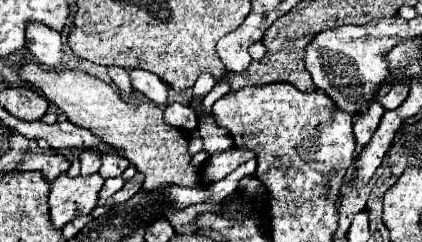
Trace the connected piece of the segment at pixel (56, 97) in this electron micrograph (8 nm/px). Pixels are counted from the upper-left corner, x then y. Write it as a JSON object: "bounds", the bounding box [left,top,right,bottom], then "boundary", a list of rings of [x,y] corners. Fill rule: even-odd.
{"bounds":[21,62,201,190],"boundary":[[[27,62],[21,68],[23,80],[27,80],[31,86],[41,90],[47,100],[57,104],[67,118],[81,126],[91,130],[93,134],[101,136],[109,146],[121,148],[125,152],[125,158],[141,172],[145,174],[143,190],[153,190],[163,184],[181,184],[181,186],[195,186],[201,182],[201,168],[191,166],[191,156],[187,154],[189,136],[185,136],[183,130],[173,128],[163,122],[163,110],[151,102],[129,106],[125,104],[113,88],[85,72],[75,70],[45,70],[39,64]]]}

